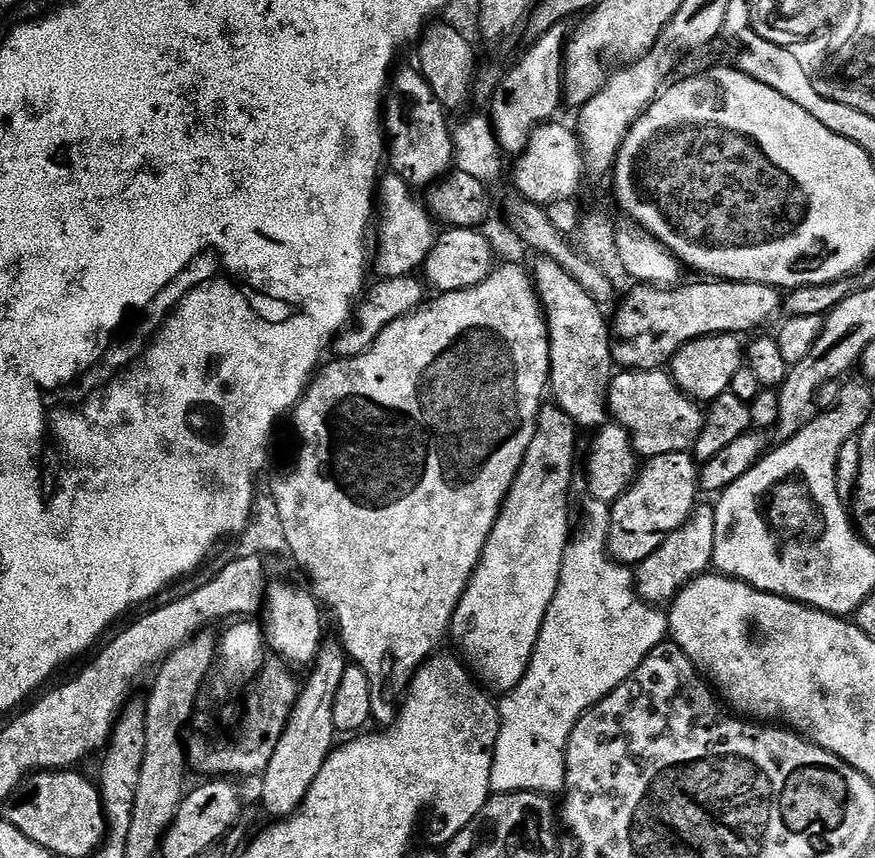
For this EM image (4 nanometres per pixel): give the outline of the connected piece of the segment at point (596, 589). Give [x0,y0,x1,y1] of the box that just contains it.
[492,499,669,794]

